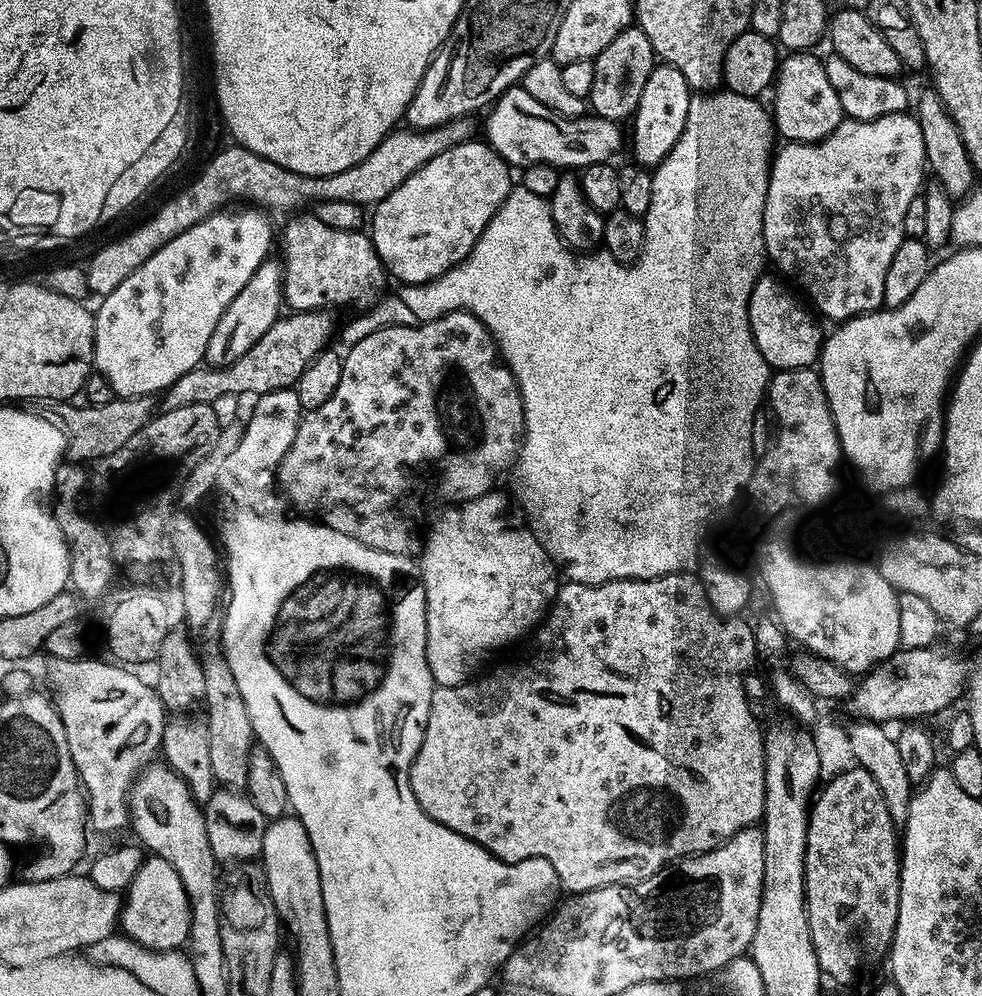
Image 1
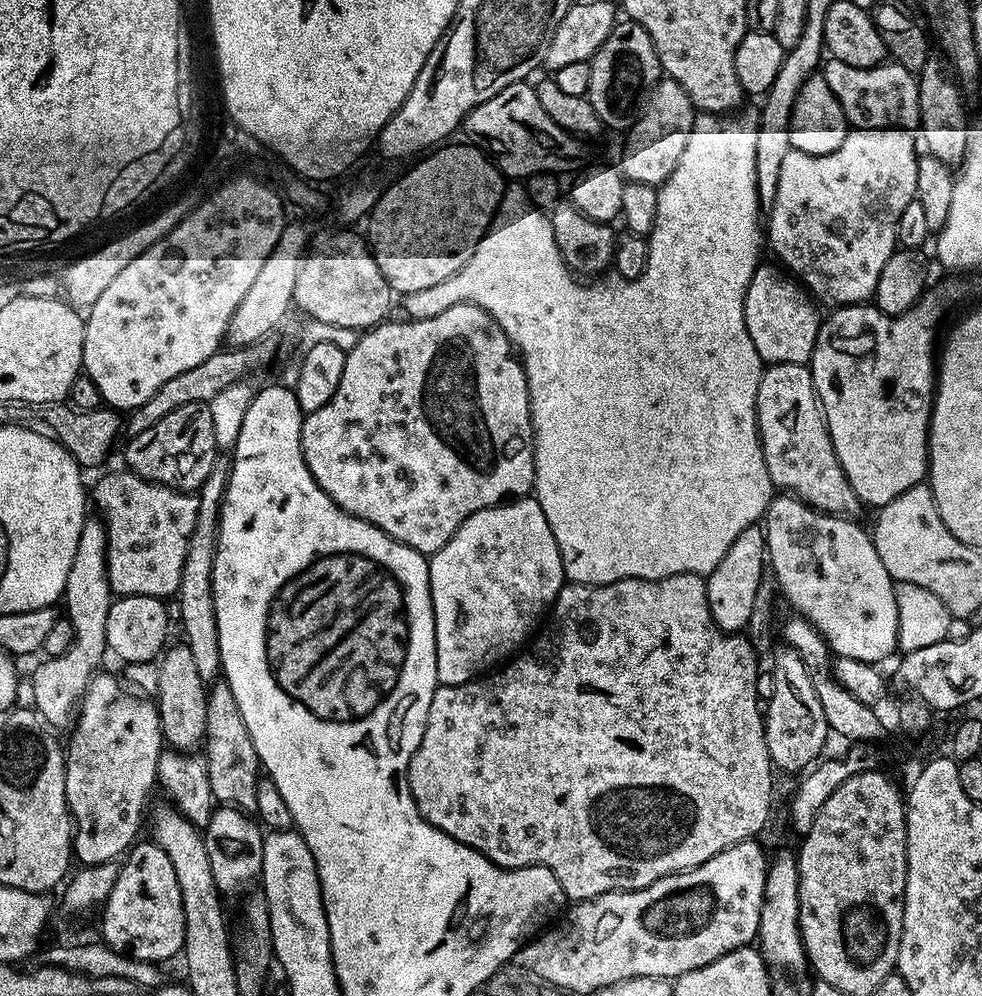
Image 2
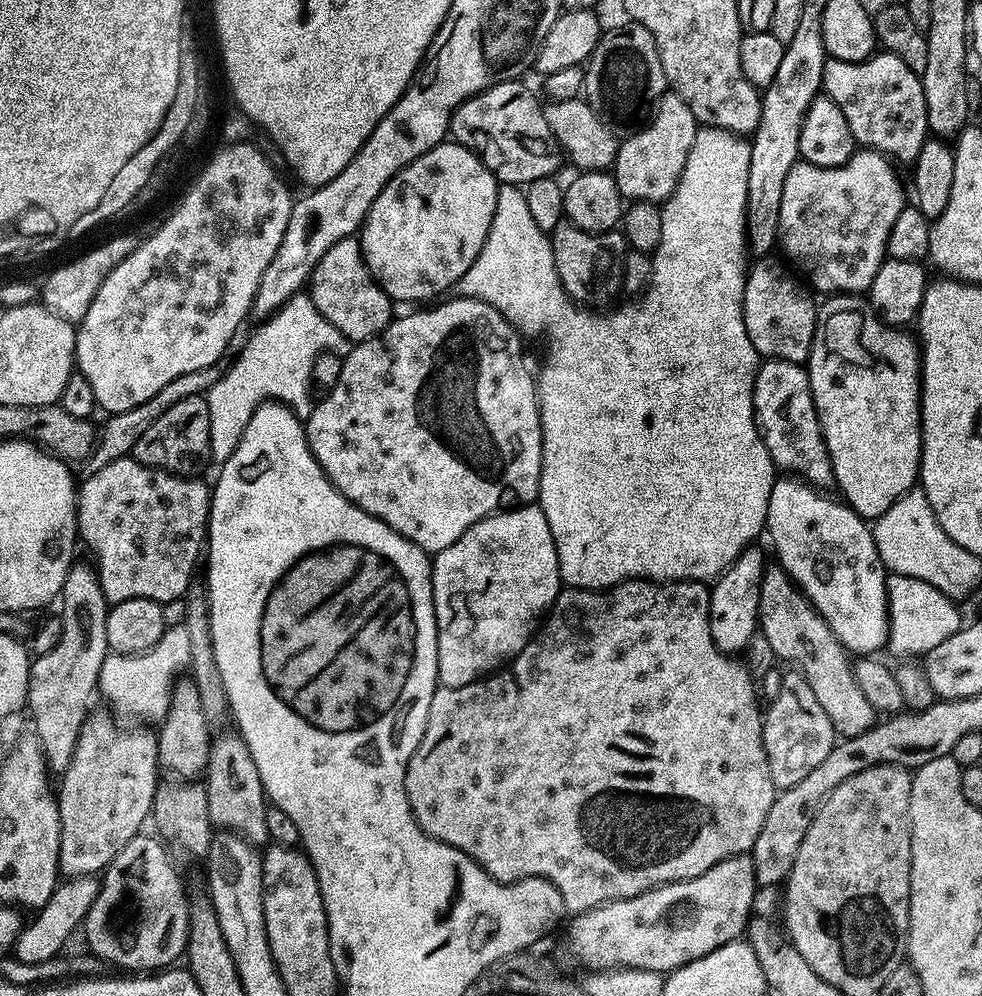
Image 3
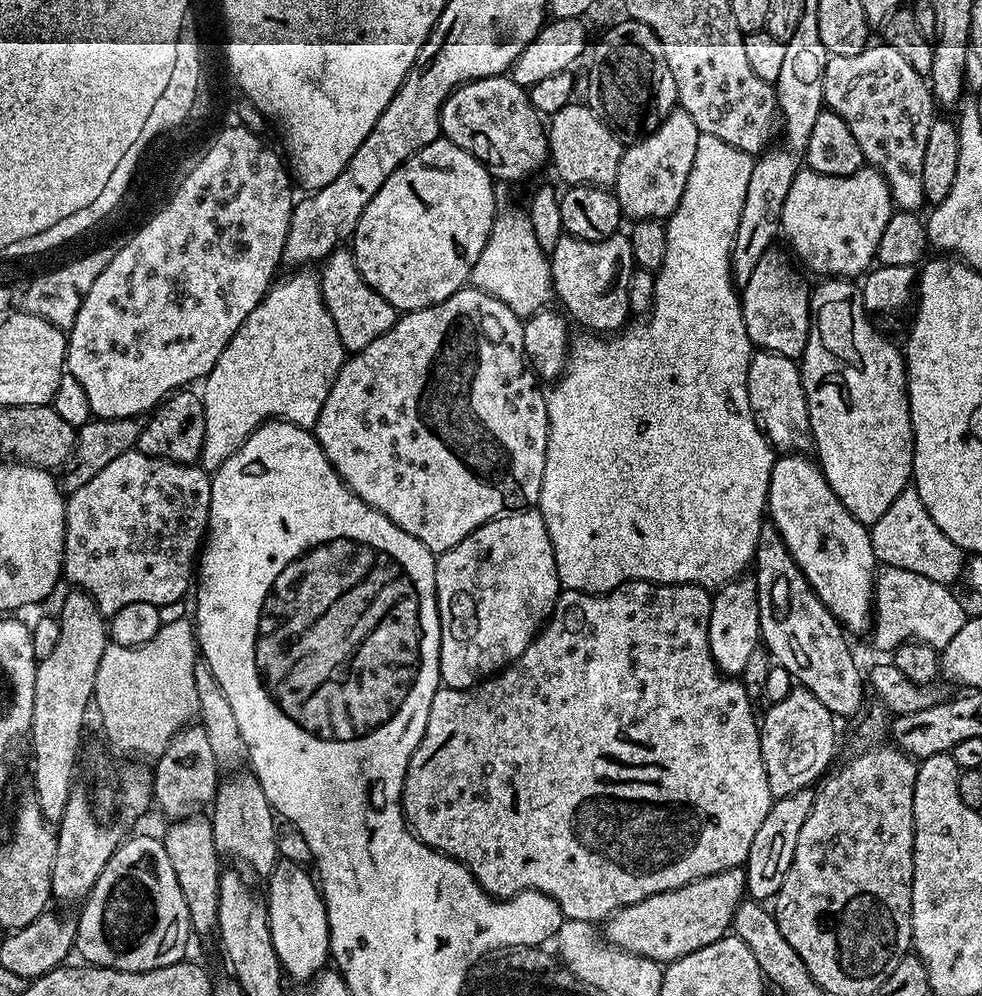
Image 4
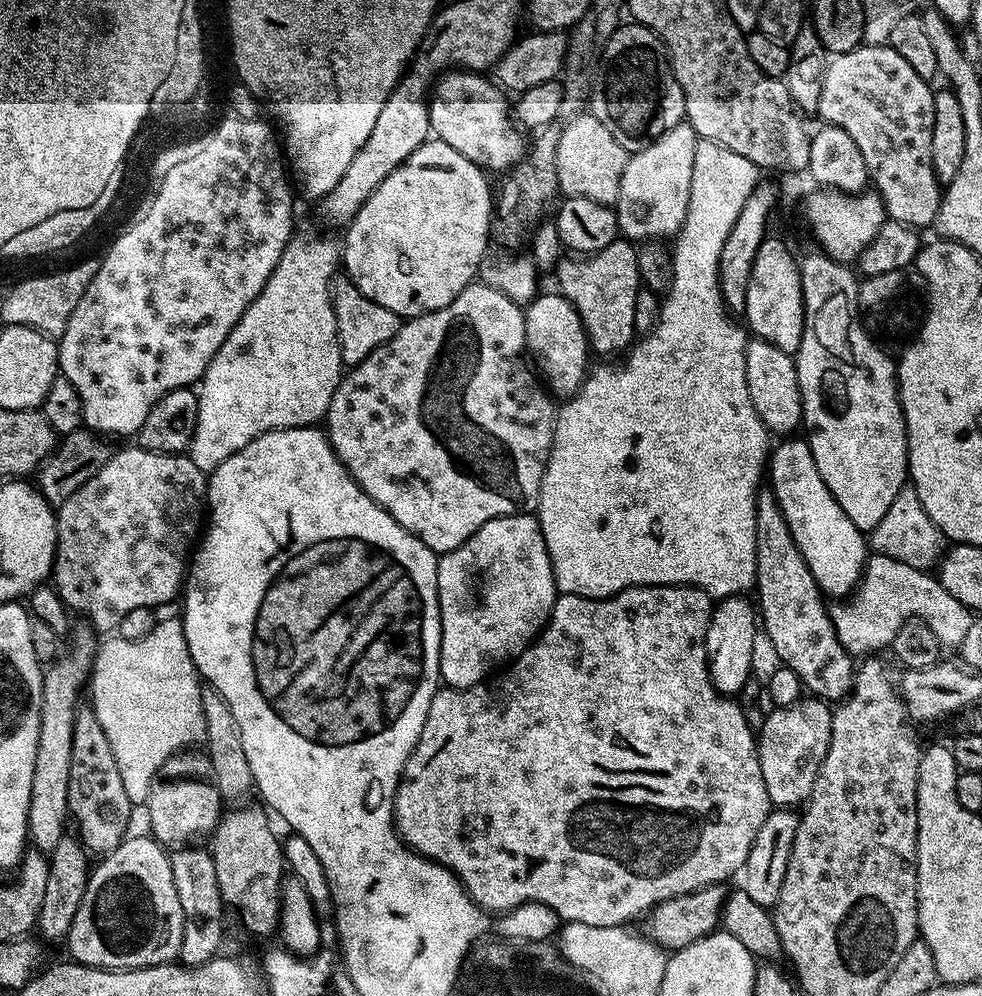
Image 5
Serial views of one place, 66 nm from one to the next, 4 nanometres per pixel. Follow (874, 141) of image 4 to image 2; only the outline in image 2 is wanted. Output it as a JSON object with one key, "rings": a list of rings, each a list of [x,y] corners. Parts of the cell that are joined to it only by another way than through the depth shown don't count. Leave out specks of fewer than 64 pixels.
{"rings":[[[825,59],[822,75],[826,86],[834,90],[838,106],[853,129],[903,128],[912,130],[920,123],[918,110],[918,76],[895,62],[876,64],[873,68],[850,66],[841,60]]]}

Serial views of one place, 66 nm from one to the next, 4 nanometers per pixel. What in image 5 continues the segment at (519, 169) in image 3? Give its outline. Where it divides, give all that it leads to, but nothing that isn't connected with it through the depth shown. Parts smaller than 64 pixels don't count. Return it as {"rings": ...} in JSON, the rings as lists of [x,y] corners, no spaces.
{"rings":[[[448,70],[435,81],[428,101],[428,113],[432,127],[431,135],[435,139],[446,142],[446,146],[453,147],[463,157],[470,158],[480,167],[486,170],[493,168],[494,171],[503,173],[505,170],[513,168],[523,158],[526,151],[526,140],[524,144],[523,136],[525,133],[521,131],[514,119],[514,112],[504,89],[489,77],[488,81],[484,76],[487,75],[476,70]]]}

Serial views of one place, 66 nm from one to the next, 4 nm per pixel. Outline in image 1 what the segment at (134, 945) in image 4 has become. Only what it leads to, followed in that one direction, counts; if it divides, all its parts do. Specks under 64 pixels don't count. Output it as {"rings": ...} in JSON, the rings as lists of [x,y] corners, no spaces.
{"rings":[[[149,855],[144,858],[140,869],[123,893],[119,931],[143,948],[171,952],[187,945],[191,921],[186,890],[182,886],[182,878],[178,878],[178,870],[174,870],[170,862],[157,856]]]}

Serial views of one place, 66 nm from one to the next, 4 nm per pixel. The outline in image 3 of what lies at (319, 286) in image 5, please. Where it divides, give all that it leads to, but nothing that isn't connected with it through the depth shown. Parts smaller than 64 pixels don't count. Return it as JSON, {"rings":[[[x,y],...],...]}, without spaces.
{"rings":[[[297,294],[290,297],[273,316],[267,317],[248,336],[248,345],[236,356],[236,361],[227,369],[223,369],[220,380],[208,393],[206,399],[210,406],[210,450],[209,457],[213,461],[223,462],[234,454],[238,442],[244,437],[246,426],[258,410],[260,404],[279,402],[291,408],[301,422],[307,421],[314,407],[312,400],[312,371],[316,368],[316,359],[323,352],[347,353],[350,341],[331,324],[322,318],[322,314],[314,306],[311,295]]]}

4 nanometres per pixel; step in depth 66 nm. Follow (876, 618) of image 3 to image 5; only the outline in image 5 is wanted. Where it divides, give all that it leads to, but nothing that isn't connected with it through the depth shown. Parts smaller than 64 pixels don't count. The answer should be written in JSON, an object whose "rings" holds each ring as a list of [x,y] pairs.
{"rings":[[[796,438],[781,439],[784,441],[771,449],[766,464],[767,479],[772,479],[771,490],[778,498],[778,506],[782,506],[782,514],[786,514],[786,526],[790,526],[790,534],[798,550],[802,550],[802,558],[806,558],[806,566],[810,566],[810,574],[814,574],[821,593],[828,598],[851,597],[870,555],[865,533],[846,518],[846,510],[838,506],[834,494],[822,482],[807,439],[792,439]]]}

